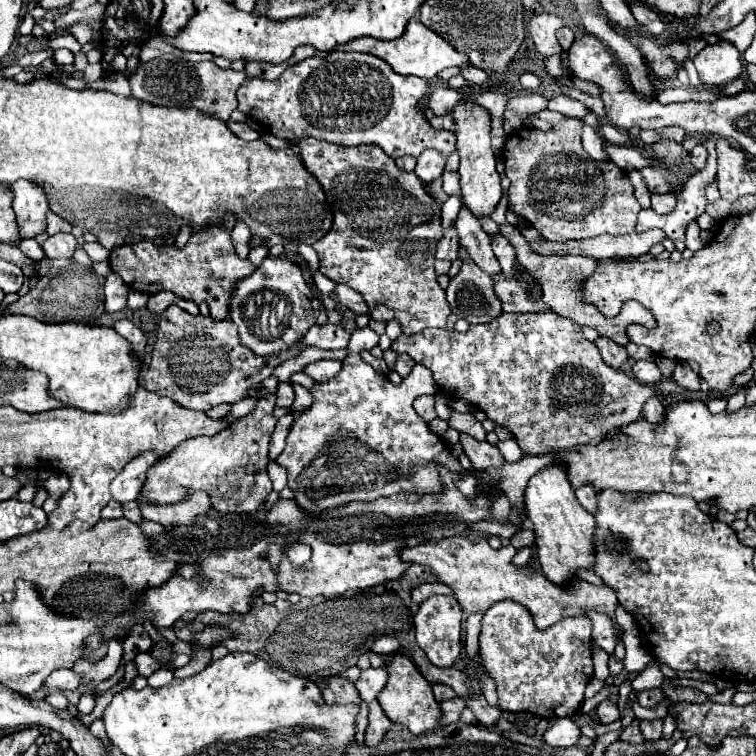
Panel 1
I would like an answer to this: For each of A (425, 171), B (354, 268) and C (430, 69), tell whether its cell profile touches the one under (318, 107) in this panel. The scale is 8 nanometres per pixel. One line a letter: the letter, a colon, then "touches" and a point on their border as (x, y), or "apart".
A: touches (432, 149)
B: touches (347, 145)
C: touches (386, 62)

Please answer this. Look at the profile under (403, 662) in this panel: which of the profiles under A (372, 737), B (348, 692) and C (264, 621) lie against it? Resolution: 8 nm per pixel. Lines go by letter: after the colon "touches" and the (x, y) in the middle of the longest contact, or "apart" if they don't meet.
A: touches (383, 711)
B: apart
C: touches (416, 667)

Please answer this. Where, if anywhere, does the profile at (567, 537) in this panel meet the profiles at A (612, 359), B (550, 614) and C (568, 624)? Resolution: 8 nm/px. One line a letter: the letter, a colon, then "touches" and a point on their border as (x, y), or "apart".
A: apart
B: touches (556, 584)
C: apart

